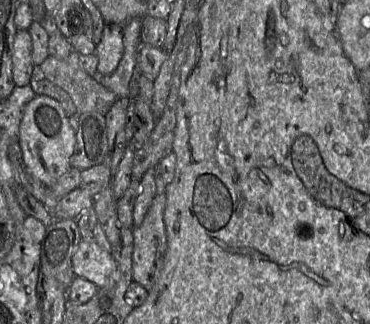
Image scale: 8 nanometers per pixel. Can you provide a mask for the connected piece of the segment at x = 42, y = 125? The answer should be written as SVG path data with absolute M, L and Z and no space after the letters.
M36 95L27 103L20 123L19 145L26 170L46 187L54 185L69 171L76 135L58 101L46 95Z

